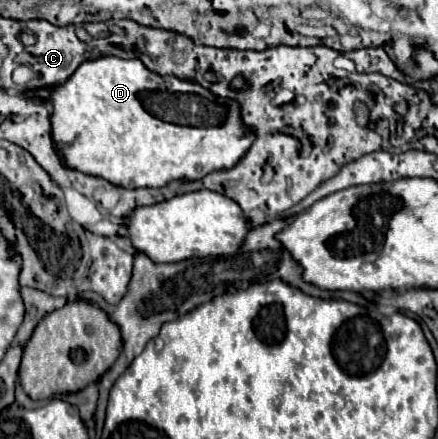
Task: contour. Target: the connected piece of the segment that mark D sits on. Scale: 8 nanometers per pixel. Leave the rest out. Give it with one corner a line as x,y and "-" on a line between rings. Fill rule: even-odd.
103,56
97,60
87,60
83,62
77,72
63,84
57,86
51,94
51,104
53,104
53,112
51,112
51,132
53,132
53,142
55,148
63,160
65,166
81,170
85,174
91,176
101,176
105,180
109,180
115,186
121,188
163,188
173,180
185,180
185,182
193,182
193,180
201,180
203,176
207,176
213,170
229,170
233,168
249,150
249,146
253,144
255,134
247,132
247,124
241,120
241,112
239,112
239,104
237,102
227,102
227,98
217,98
211,90
205,90
203,86
197,86
197,82
189,82
189,80
179,80
177,76
159,76
153,74
139,58
115,58
115,56

